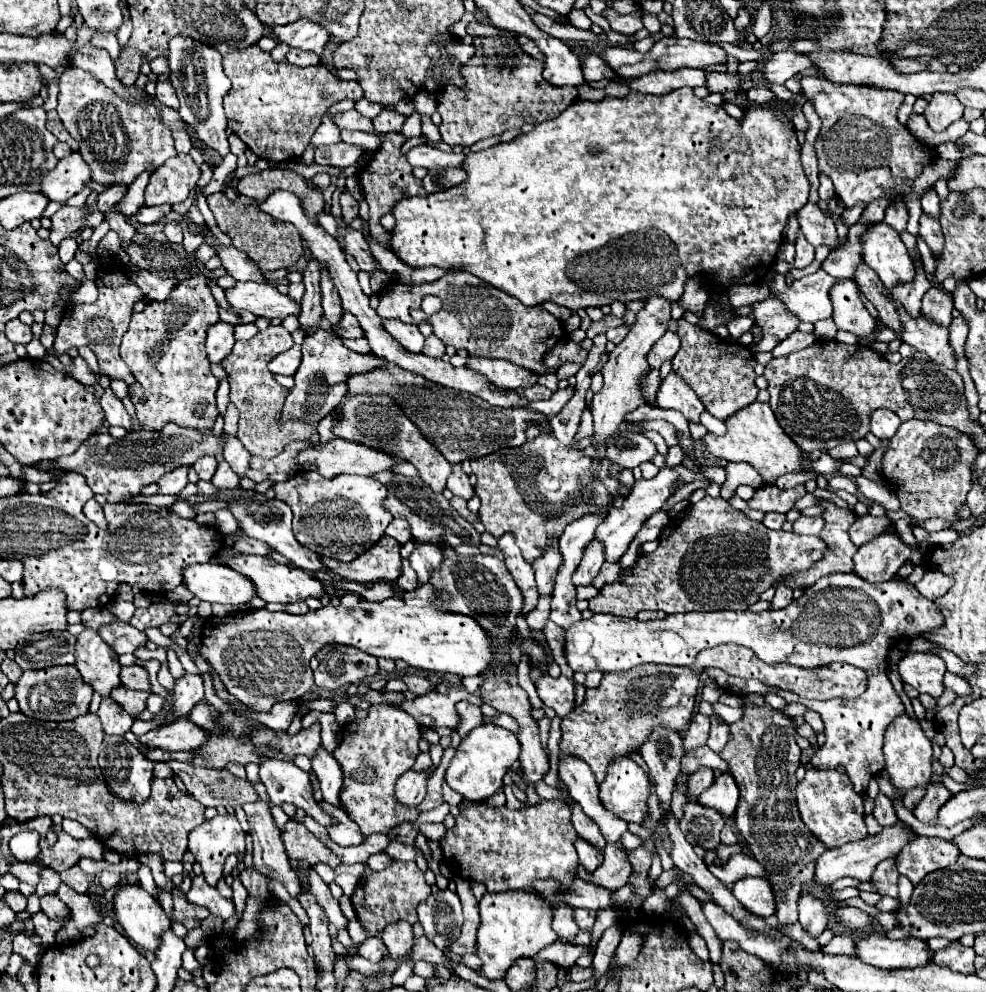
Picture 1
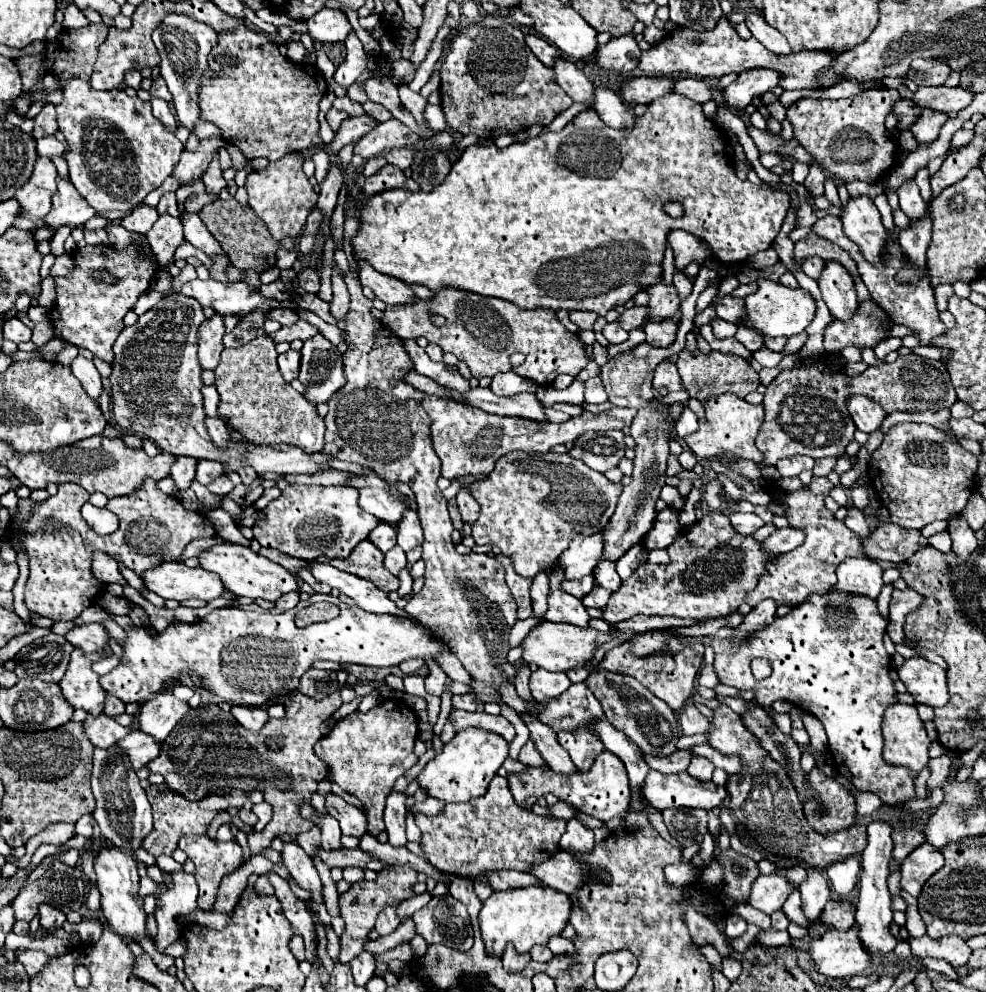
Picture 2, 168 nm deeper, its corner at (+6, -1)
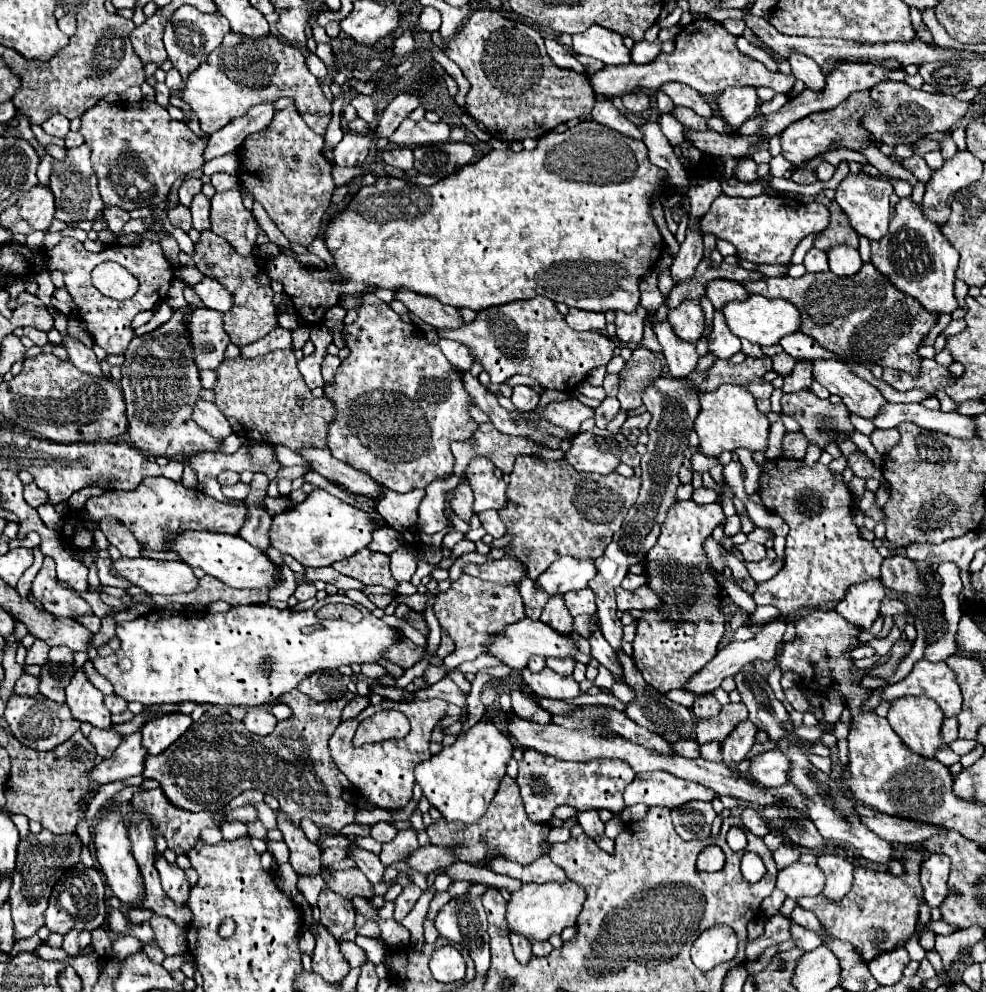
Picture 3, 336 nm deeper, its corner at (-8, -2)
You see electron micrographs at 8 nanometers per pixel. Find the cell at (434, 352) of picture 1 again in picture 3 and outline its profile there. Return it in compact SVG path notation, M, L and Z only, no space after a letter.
M440 340L438 346L452 366L456 366L460 370L470 370L474 360L472 360L470 350L464 344L458 344L458 342L452 342L452 340Z

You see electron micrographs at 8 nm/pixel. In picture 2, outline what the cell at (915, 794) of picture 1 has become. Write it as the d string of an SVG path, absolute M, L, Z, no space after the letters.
M944 753L942 757L938 759L930 759L930 769L932 769L932 775L926 783L927 798L934 787L940 787L940 783L944 781L944 777L950 773L950 765L952 765L952 755Z

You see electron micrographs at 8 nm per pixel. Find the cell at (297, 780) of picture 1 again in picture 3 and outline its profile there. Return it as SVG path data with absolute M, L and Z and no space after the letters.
M352 842L348 846L348 858L352 858L356 862L356 866L366 874L366 878L376 884L382 880L382 872L384 872L384 864L380 862L380 858L364 848L360 848L356 842Z

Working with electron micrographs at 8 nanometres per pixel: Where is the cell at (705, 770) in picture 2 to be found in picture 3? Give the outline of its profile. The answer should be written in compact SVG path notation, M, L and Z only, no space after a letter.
M750 720L736 726L736 730L722 742L722 762L728 766L734 762L740 764L754 744L754 734L756 726Z

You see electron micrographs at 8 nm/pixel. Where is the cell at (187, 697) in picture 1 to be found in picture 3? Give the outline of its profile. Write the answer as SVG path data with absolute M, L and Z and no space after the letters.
M164 714L164 718L152 718L142 726L142 744L150 754L164 752L174 740L178 740L188 726L192 724L192 716L188 714Z

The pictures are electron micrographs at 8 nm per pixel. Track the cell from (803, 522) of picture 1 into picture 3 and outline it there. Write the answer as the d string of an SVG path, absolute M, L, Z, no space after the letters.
M764 558L764 560L760 560L760 562L748 562L746 568L748 568L748 574L750 574L756 582L764 582L764 580L772 578L772 576L780 570L782 562L784 562L784 560L780 560L780 558L776 558L776 560Z

